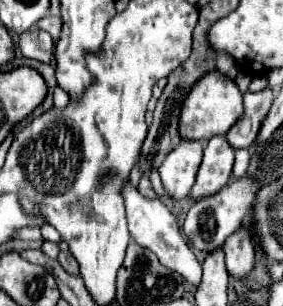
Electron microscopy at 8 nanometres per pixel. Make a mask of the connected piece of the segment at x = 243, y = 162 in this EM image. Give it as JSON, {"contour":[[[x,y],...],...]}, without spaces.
{"contour":[[[235,149],[235,167],[233,167],[233,175],[241,177],[245,173],[249,165],[249,151],[247,149]]]}

